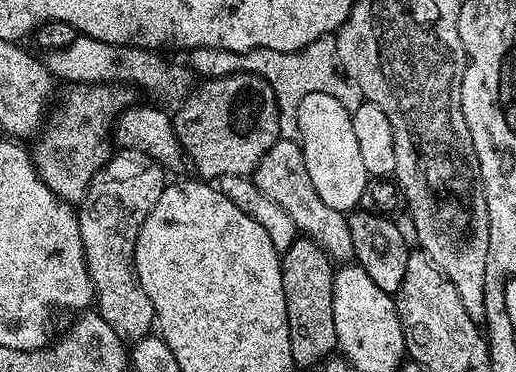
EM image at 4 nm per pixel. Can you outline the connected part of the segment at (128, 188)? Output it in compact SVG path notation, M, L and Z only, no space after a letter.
M121 149L113 153L107 164L94 175L88 191L84 193L83 202L78 206L84 262L88 265L88 275L92 281L95 309L100 309L99 321L128 344L135 344L140 339L149 337L151 330L148 329L153 329L156 321L154 304L150 304L150 296L146 296L136 279L136 268L132 265L132 250L136 247L136 238L140 235L140 225L148 219L166 189L164 177L164 167L144 151Z

